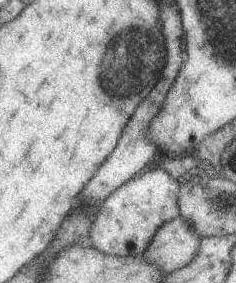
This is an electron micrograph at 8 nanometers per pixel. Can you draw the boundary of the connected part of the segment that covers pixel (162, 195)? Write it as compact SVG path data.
M147 168L140 175L120 186L113 194L110 194L109 198L102 202L91 227L94 247L110 255L123 255L125 257L137 254L143 255L159 228L180 216L181 211L178 200L181 190L182 184L179 184L163 168Z

